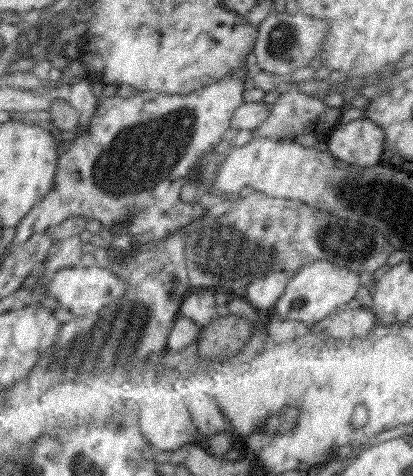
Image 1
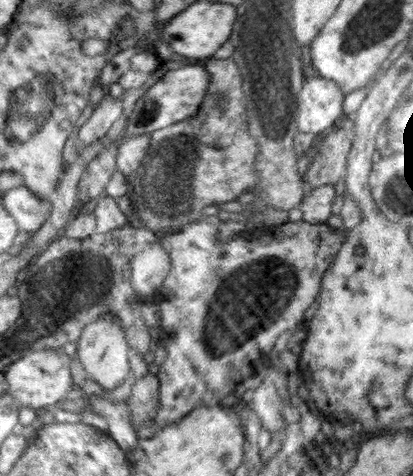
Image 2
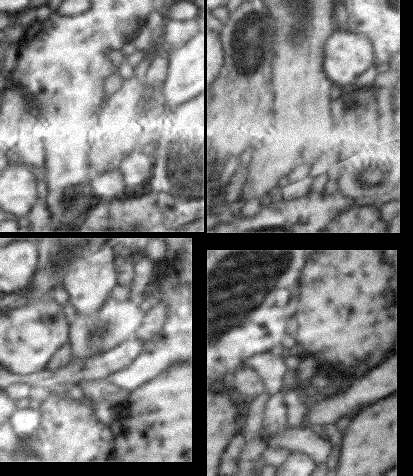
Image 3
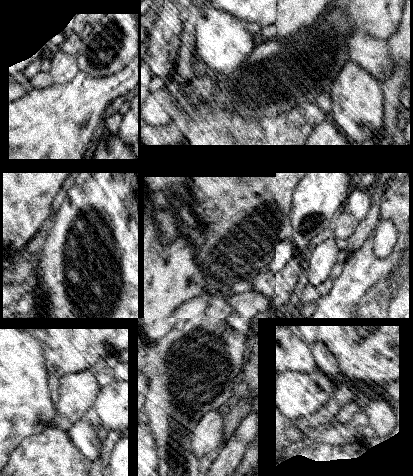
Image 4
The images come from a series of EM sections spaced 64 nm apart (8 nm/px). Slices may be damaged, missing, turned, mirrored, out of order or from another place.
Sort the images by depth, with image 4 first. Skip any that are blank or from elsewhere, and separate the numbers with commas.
4, 2, 1, 3

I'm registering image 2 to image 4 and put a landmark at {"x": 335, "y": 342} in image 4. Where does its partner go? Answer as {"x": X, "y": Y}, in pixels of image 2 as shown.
{"x": 21, "y": 153}

